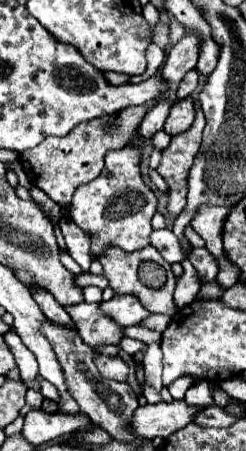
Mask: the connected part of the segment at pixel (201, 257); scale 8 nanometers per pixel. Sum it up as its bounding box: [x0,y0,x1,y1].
[190,248,218,284]

